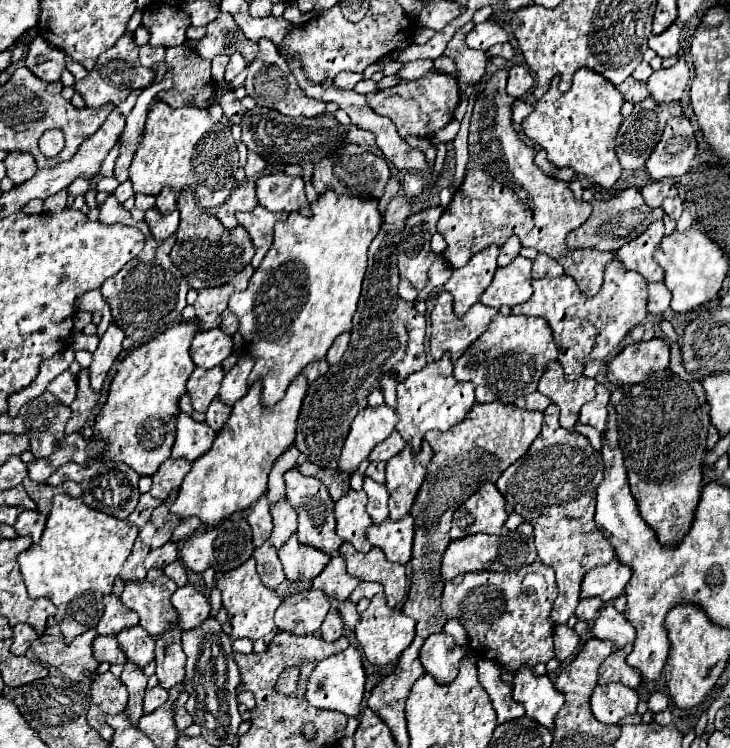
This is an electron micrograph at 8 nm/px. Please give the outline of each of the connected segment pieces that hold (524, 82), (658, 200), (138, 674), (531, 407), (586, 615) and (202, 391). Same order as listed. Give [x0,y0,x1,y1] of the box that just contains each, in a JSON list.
[[506,65,534,99],[640,181,678,207],[120,661,148,723],[516,391,552,411],[576,597,602,621],[188,365,224,411]]

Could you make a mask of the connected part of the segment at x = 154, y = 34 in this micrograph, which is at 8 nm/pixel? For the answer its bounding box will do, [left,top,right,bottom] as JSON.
[142,3,192,47]

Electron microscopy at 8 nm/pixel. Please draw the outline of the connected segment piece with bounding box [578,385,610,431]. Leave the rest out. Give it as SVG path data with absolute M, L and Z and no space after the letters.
M596 385L596 397L582 407L578 423L592 425L598 431L604 431L606 429L606 407L608 407L608 401L610 401L610 391L604 385Z

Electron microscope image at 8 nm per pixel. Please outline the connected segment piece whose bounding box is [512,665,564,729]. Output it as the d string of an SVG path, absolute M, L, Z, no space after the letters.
M532 667L518 669L512 681L514 701L526 707L526 715L534 717L540 725L554 729L554 717L564 705L562 693L558 693L546 675L534 675Z

